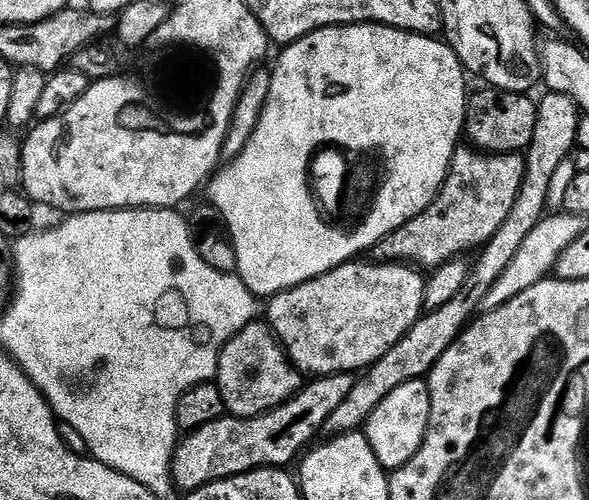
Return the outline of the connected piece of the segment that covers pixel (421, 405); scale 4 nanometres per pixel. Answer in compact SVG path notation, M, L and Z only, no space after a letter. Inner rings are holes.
M425 379L396 386L396 390L392 390L392 394L388 394L388 398L384 398L376 410L372 410L364 431L372 446L372 454L376 454L383 468L402 468L417 454L426 437L431 410L430 386Z

